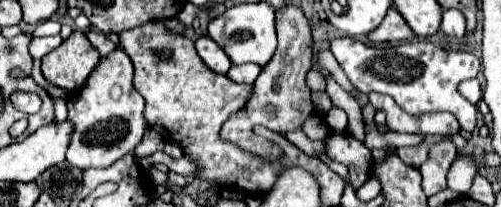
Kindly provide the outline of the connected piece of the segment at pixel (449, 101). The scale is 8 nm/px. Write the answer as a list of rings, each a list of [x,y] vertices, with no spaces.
[[[338,37],[338,39],[330,41],[330,51],[334,53],[334,57],[340,63],[340,67],[344,69],[346,77],[350,79],[350,83],[358,91],[362,91],[362,93],[378,91],[378,93],[390,95],[410,115],[424,115],[424,113],[432,113],[432,111],[450,111],[460,121],[462,129],[474,129],[476,127],[476,121],[478,121],[476,107],[458,93],[458,83],[464,81],[464,79],[476,77],[476,73],[480,69],[480,61],[478,61],[478,57],[474,53],[446,51],[446,49],[436,47],[428,39],[416,39],[416,41],[404,43],[400,47],[384,47],[384,49],[380,49],[380,47],[364,45],[364,43],[356,41],[356,39],[352,39],[352,37]]]

